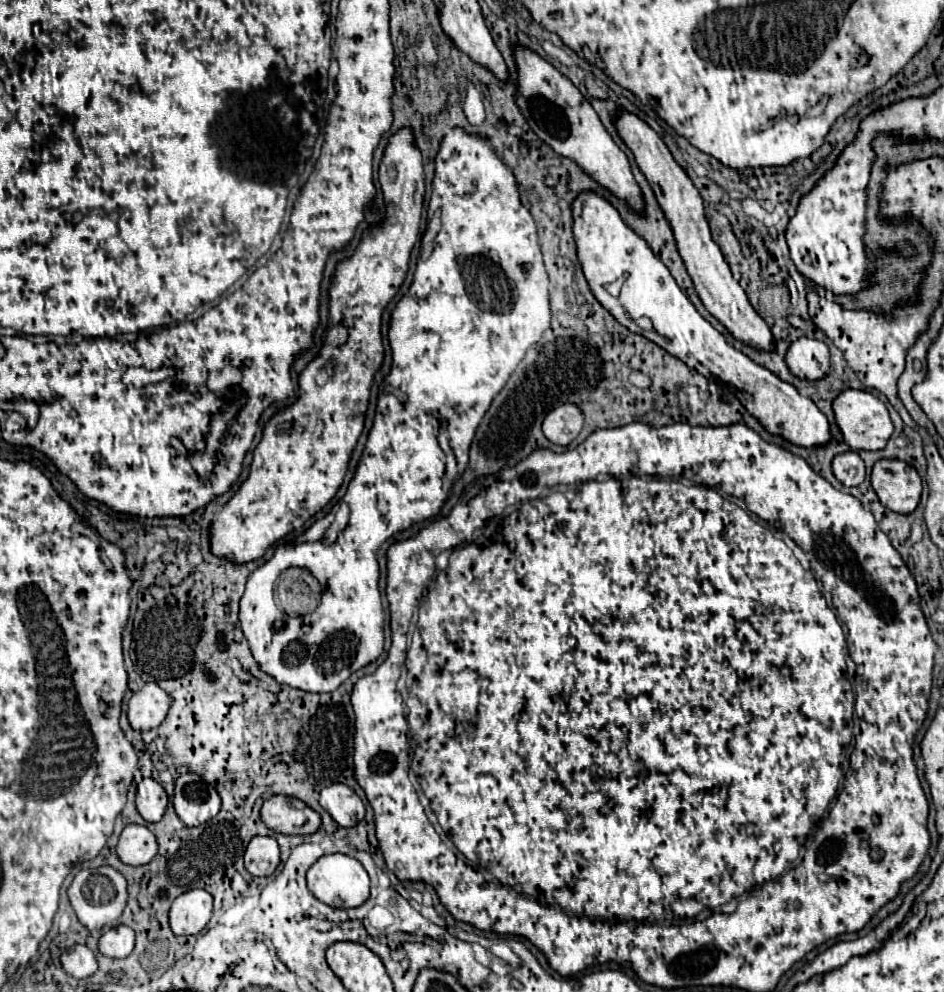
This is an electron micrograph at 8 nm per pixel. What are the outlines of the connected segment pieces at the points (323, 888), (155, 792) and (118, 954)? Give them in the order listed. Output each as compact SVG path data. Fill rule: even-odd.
M327 854L321 856L309 870L307 870L307 886L311 894L329 904L333 908L357 908L369 898L369 876L363 864L345 854Z
M143 778L137 786L135 804L145 822L159 822L167 806L167 794L159 782L153 778Z
M117 926L103 932L99 940L99 952L107 958L125 958L135 946L135 932L129 926Z

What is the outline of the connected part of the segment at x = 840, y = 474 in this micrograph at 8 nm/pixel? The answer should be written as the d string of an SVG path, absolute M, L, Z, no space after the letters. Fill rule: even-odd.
M843 452L833 458L833 474L843 486L859 486L865 480L865 464L857 452Z

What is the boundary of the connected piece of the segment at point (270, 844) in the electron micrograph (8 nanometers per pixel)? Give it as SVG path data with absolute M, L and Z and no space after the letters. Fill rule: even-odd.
M255 836L245 848L245 868L253 876L271 876L279 864L279 844L269 836Z

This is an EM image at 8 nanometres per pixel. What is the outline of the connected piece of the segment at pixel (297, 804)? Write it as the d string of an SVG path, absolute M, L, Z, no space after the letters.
M273 796L261 808L261 820L279 834L313 834L321 826L321 818L305 802L297 798Z

